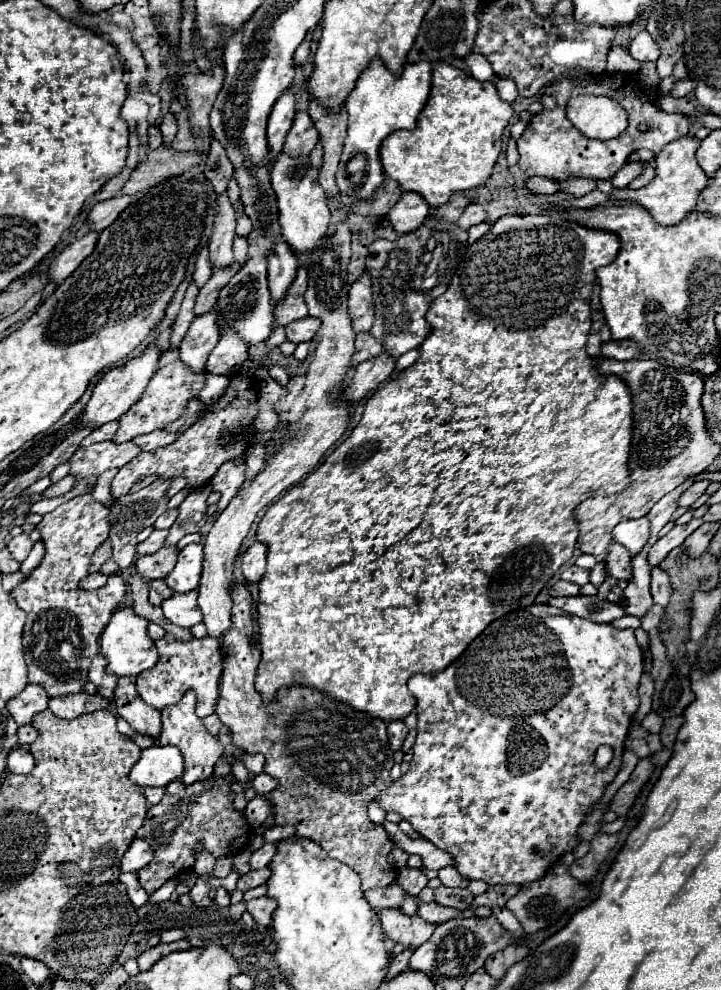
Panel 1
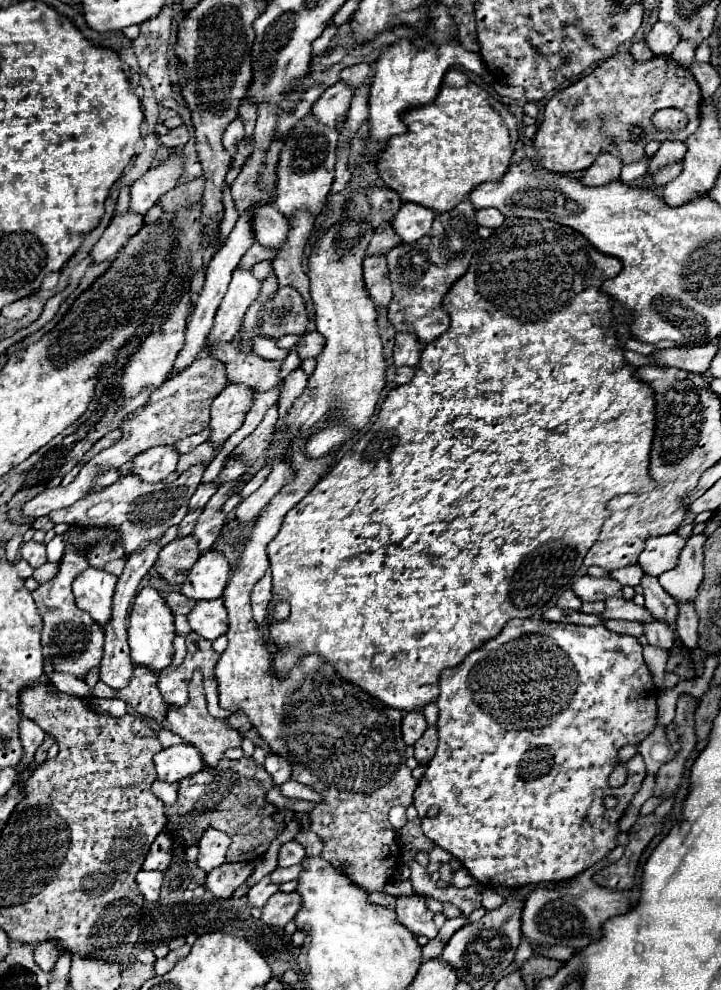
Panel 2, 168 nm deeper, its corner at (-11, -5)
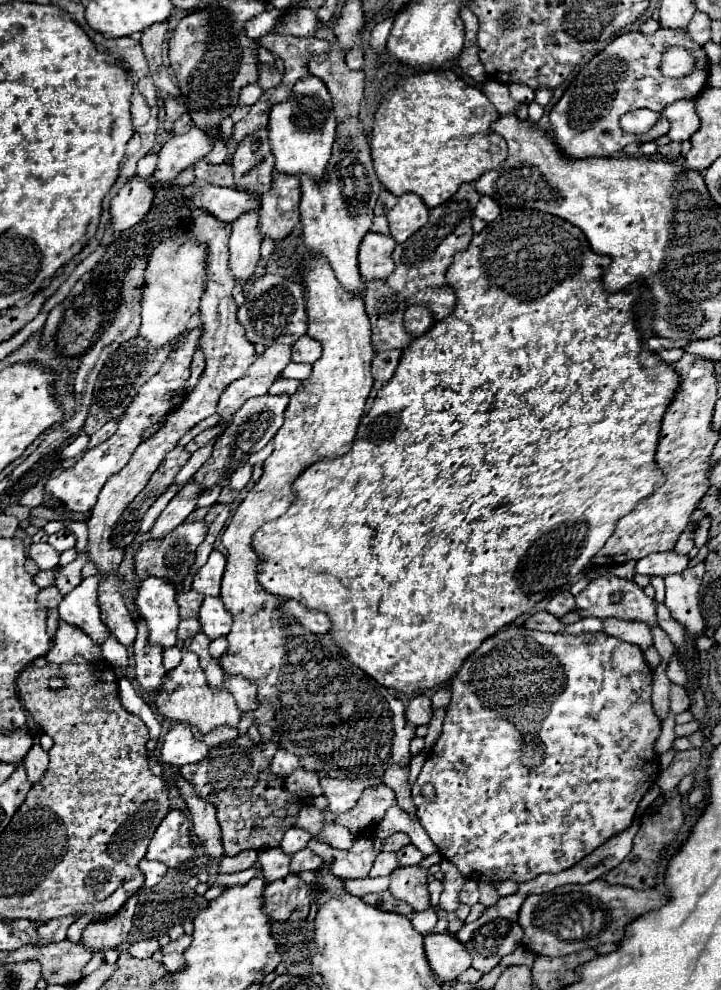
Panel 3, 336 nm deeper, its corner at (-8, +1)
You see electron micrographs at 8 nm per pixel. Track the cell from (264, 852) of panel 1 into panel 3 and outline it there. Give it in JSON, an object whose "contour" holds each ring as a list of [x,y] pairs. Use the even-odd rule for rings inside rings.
{"contour":[[[292,827],[288,833],[284,833],[284,839],[282,839],[282,851],[284,853],[296,853],[296,851],[300,851],[300,849],[304,849],[306,845],[308,845],[308,841],[310,841],[310,833],[308,831],[304,831],[304,829],[298,829],[298,827]]]}

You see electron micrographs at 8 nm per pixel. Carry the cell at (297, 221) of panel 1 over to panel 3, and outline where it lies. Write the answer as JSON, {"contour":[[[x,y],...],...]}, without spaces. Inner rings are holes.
{"contour":[[[304,75],[292,87],[288,101],[272,107],[268,131],[270,131],[268,135],[270,149],[276,157],[276,167],[274,167],[276,171],[290,173],[290,175],[312,175],[314,179],[320,179],[330,159],[334,131],[336,131],[336,115],[332,107],[332,97],[324,81],[316,75]]]}

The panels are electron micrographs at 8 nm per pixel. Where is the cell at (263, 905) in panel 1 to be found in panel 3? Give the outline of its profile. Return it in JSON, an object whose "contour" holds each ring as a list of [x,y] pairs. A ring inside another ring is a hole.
{"contour":[[[288,873],[284,879],[280,881],[272,881],[268,887],[266,887],[266,911],[268,915],[274,919],[274,921],[288,921],[288,917],[292,915],[294,909],[302,907],[302,905],[310,905],[312,903],[312,885],[304,883],[298,873]]]}

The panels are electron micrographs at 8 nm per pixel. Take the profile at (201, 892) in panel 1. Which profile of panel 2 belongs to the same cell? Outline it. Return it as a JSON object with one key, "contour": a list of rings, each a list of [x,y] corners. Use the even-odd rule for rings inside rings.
{"contour":[[[225,863],[207,873],[207,889],[217,899],[229,899],[231,893],[253,873],[253,863]],[[251,867],[251,869],[249,869]]]}

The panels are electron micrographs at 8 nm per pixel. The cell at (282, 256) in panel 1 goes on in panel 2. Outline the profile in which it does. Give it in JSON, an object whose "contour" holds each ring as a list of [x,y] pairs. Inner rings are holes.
{"contour":[[[263,207],[255,217],[255,241],[267,249],[281,251],[287,243],[289,235],[289,221],[275,209]]]}

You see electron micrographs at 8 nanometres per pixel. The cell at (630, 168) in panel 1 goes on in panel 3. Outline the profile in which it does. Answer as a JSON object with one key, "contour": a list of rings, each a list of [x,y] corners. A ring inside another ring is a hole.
{"contour":[[[698,97],[686,99],[686,101],[676,101],[668,109],[664,109],[664,115],[668,117],[668,121],[672,125],[668,131],[668,137],[672,141],[686,141],[686,139],[690,139],[692,133],[698,131],[700,117],[696,113],[696,101],[698,101]]]}

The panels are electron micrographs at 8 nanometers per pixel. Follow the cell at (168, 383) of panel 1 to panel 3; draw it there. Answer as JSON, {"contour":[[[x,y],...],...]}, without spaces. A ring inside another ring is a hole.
{"contour":[[[196,349],[196,353],[194,353],[192,362],[190,364],[190,379],[188,379],[188,391],[192,391],[192,387],[194,387],[194,383],[200,379],[200,375],[202,375],[202,371],[204,371],[204,353],[200,351],[200,349]]]}

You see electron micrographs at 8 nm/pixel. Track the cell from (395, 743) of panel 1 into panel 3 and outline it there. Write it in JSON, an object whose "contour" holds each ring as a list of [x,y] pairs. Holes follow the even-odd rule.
{"contour":[[[418,695],[410,701],[410,705],[406,707],[406,719],[414,721],[418,725],[426,725],[432,719],[432,701],[426,695]]]}

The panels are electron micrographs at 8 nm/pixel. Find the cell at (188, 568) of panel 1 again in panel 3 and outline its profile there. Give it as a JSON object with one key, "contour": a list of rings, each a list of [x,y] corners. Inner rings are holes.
{"contour":[[[212,551],[210,557],[208,557],[208,563],[194,575],[192,589],[200,591],[204,595],[218,597],[220,595],[220,581],[222,581],[224,565],[226,565],[226,557],[220,551]]]}

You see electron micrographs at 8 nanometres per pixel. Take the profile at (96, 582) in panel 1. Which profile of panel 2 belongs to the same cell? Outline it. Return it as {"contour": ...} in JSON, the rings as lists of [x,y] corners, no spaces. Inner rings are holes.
{"contour":[[[93,567],[85,569],[75,579],[73,585],[73,593],[79,609],[85,609],[87,613],[91,613],[95,621],[105,625],[111,613],[111,597],[115,591],[115,583],[117,577],[107,571],[99,571]]]}

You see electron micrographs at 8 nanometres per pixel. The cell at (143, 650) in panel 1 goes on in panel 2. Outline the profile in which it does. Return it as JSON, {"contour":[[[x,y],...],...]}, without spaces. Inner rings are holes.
{"contour":[[[143,587],[131,607],[129,613],[129,627],[127,627],[127,643],[131,649],[131,663],[135,667],[147,667],[155,673],[163,671],[165,667],[171,665],[173,661],[173,637],[175,637],[175,627],[173,627],[173,615],[169,613],[165,599],[151,587]]]}

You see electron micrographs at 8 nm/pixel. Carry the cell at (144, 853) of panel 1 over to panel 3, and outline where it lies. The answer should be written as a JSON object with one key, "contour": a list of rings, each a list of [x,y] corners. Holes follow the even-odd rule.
{"contour":[[[172,809],[164,821],[158,825],[146,859],[158,859],[170,869],[186,865],[190,859],[196,857],[196,845],[190,837],[190,819],[182,809]],[[184,831],[184,835],[182,835]]]}

